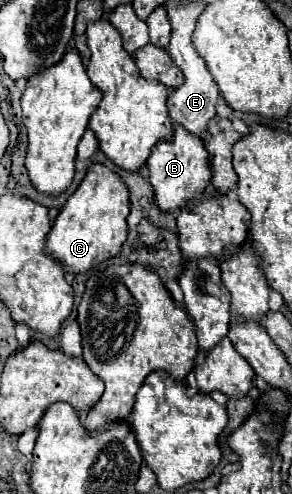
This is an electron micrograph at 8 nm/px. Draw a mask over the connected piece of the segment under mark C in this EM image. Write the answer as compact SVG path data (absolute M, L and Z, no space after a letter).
M94 162L88 166L82 184L66 200L56 216L46 242L46 254L60 260L68 272L86 272L94 264L120 252L128 238L126 218L130 214L130 192L126 182L110 168Z

